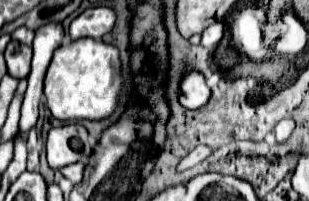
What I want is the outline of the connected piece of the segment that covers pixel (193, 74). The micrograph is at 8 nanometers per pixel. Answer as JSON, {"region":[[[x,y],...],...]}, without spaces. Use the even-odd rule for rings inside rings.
{"region":[[[188,71],[182,85],[180,85],[180,103],[186,109],[202,109],[210,101],[210,87],[206,85],[204,77],[198,71]]]}

